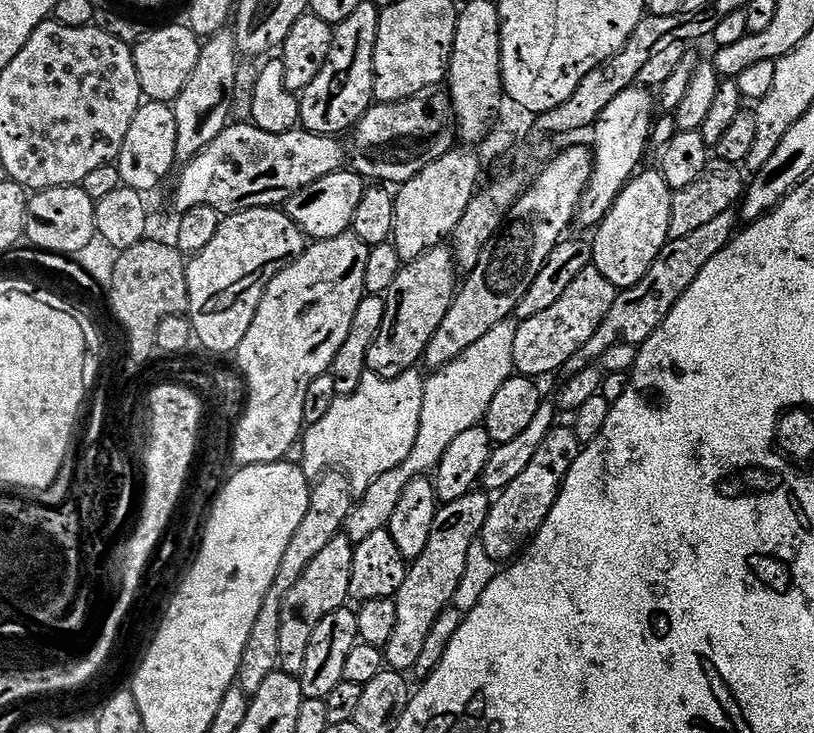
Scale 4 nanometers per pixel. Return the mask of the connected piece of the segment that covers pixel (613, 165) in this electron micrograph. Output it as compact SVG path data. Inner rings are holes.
M630 84L615 96L614 100L606 106L600 114L600 119L596 121L592 134L595 134L594 140L594 168L597 175L610 173L610 180L615 186L620 186L631 177L638 165L643 154L644 148L651 135L656 114L656 98L651 89L640 84Z

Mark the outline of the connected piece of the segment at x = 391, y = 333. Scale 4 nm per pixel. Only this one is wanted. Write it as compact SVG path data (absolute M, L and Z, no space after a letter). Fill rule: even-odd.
M451 247L444 252L429 249L418 258L407 261L404 269L393 275L386 293L388 301L384 305L381 328L368 352L367 367L371 371L392 374L395 368L404 368L411 360L421 359L442 326L442 318L446 318L458 288L458 280L448 280L448 255L451 253Z

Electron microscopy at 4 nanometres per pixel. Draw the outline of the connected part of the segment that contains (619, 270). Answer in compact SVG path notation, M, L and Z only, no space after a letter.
M659 170L642 171L637 171L617 191L621 192L617 194L612 209L605 214L596 237L590 240L591 267L597 268L602 278L606 278L616 290L635 288L669 239L672 189Z

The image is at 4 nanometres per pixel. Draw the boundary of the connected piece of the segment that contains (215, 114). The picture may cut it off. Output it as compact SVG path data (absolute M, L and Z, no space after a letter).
M221 30L201 47L200 61L186 86L180 91L180 97L174 101L178 142L176 159L180 162L192 160L203 152L222 130L228 127L232 112L232 91L236 88L236 75L240 72L240 60L236 47L236 38L231 31Z

